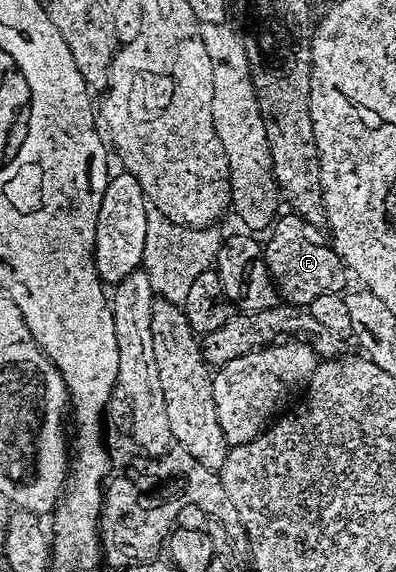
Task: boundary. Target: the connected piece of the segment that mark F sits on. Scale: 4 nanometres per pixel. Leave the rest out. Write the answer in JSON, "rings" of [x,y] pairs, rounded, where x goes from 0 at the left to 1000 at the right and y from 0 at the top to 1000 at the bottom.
{"rings":[[[742,369],[694,381],[664,428],[664,451],[684,474],[712,524],[747,537],[775,537],[801,516],[843,512],[871,479],[871,458],[828,409],[808,395],[780,390]]]}

